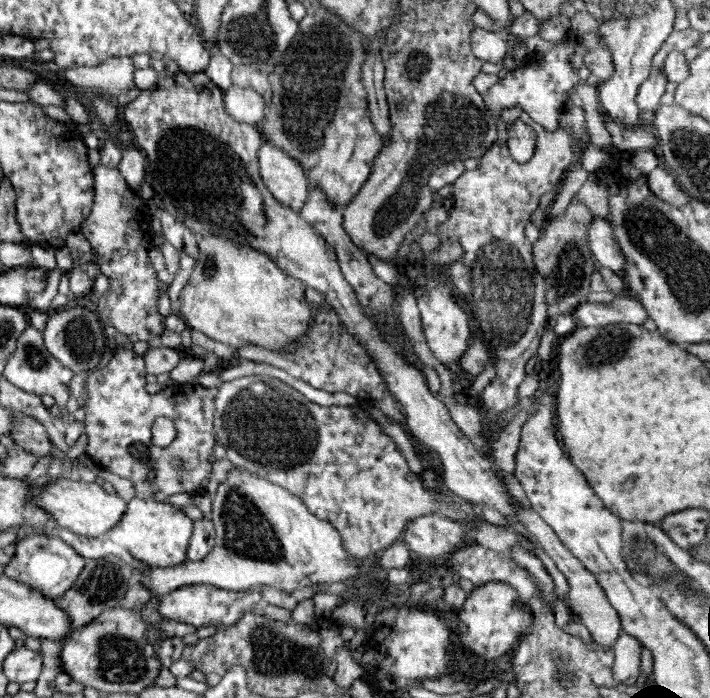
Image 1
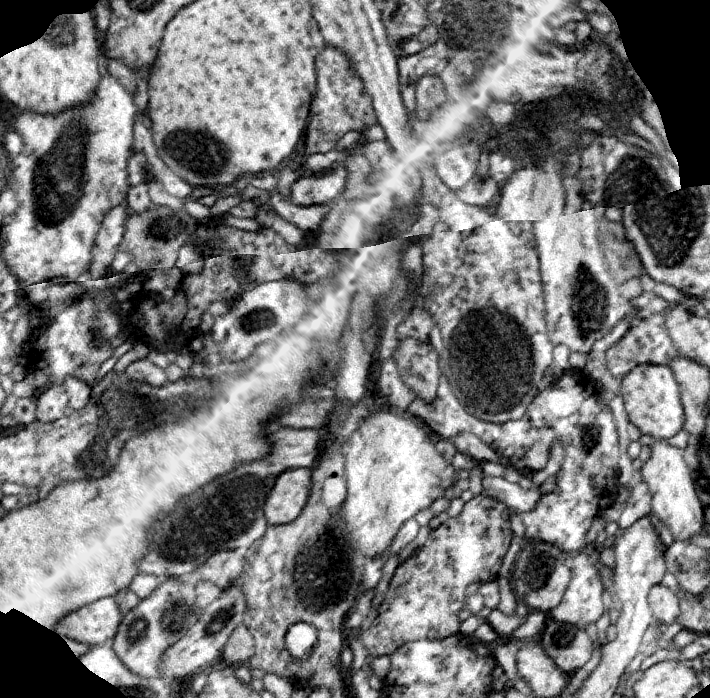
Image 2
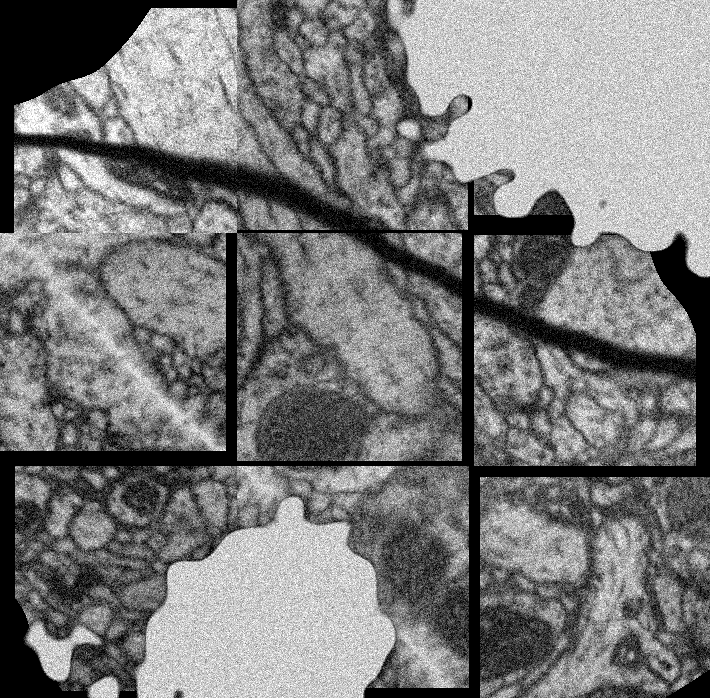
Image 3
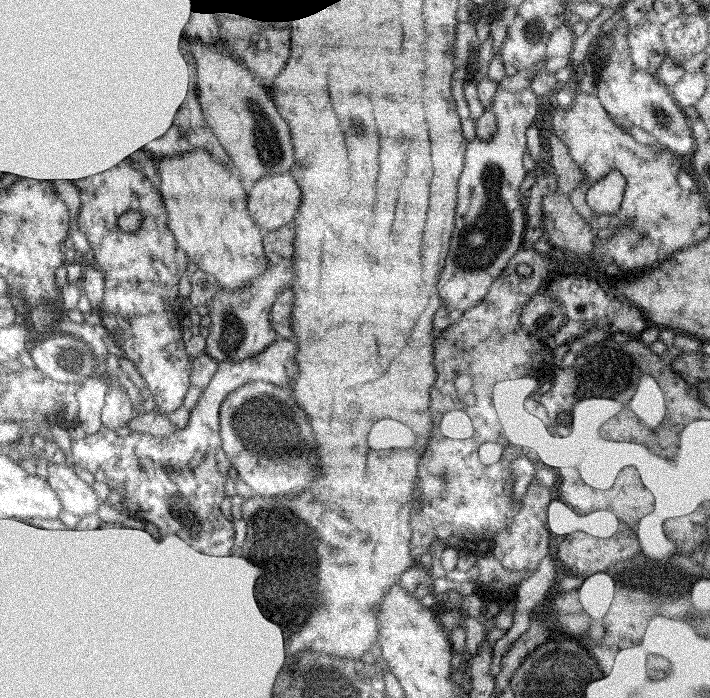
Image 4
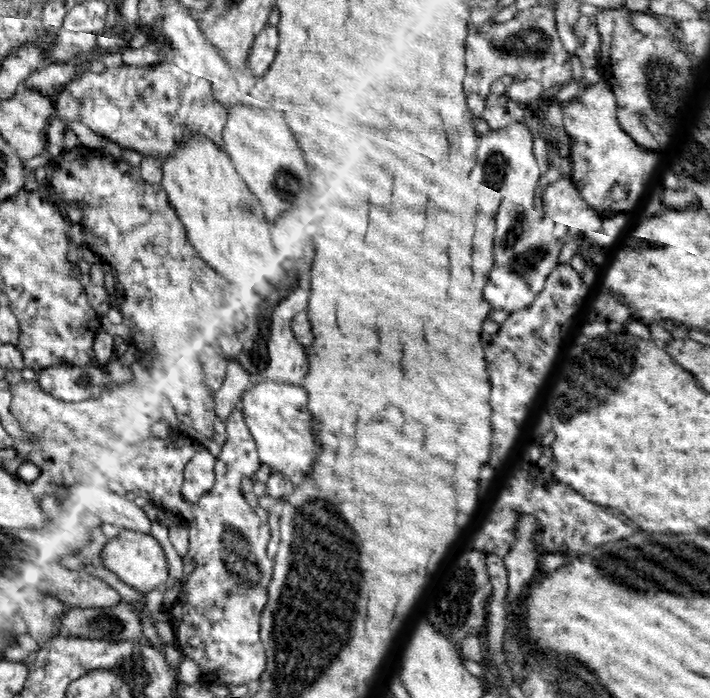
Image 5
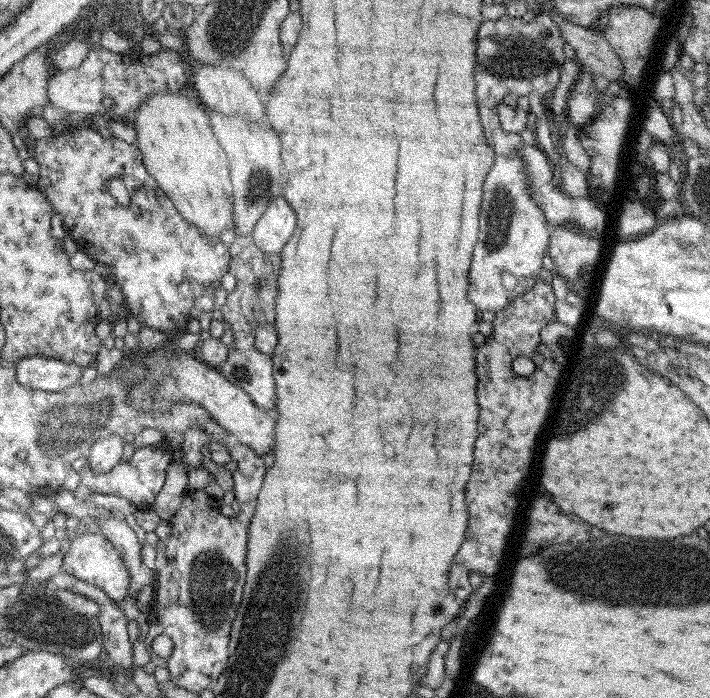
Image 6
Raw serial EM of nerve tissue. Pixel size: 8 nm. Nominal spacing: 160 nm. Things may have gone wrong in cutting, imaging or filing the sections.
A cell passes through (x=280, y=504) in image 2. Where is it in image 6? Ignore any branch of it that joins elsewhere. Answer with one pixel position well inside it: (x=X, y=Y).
(x=272, y=234)

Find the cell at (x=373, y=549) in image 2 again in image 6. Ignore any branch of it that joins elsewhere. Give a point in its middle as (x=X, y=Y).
(x=180, y=151)

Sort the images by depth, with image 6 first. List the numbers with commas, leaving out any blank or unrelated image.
6, 5, 4, 3, 2, 1

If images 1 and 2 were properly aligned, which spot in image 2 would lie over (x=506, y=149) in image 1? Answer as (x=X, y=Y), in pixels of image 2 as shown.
(x=113, y=347)

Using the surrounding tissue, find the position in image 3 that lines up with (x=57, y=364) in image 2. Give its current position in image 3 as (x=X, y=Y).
(x=339, y=55)

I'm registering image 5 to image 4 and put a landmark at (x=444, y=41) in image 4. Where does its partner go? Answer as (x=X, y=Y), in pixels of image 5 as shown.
(x=444, y=32)

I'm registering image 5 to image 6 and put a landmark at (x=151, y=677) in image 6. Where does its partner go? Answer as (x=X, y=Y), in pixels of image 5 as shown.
(x=178, y=677)

